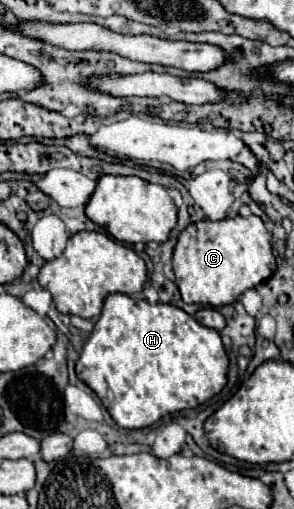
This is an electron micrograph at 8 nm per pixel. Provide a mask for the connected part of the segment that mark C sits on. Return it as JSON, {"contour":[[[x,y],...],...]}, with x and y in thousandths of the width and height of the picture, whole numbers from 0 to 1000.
{"contour":[[[799,424],[745,436],[684,432],[643,440],[602,472],[588,491],[595,558],[616,570],[616,585],[650,597],[765,601],[793,597],[833,570],[901,554],[942,527],[922,495],[922,460],[908,456],[881,424]]]}

